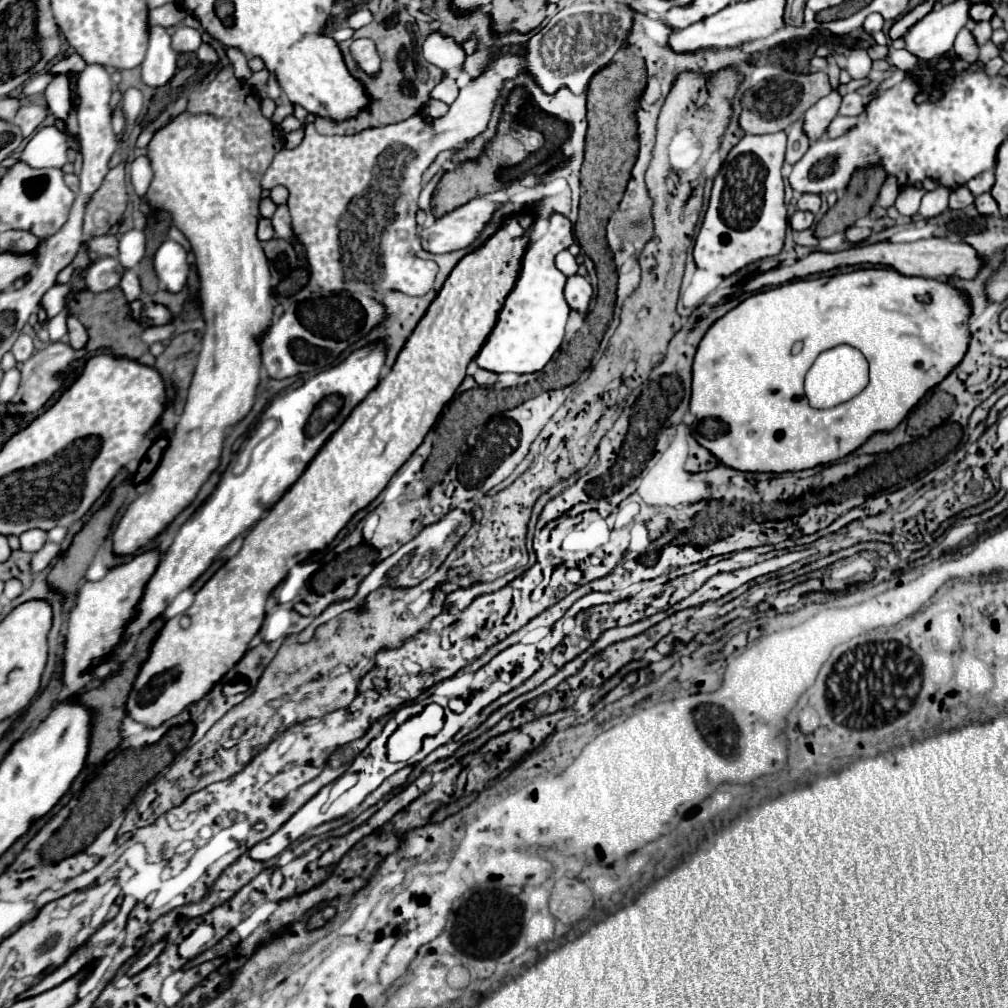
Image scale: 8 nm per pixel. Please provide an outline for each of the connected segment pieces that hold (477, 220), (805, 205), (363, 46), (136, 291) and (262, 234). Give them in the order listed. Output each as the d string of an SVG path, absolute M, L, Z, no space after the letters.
M475 199L447 213L431 227L419 231L423 249L431 253L451 253L473 245L491 221L497 207L499 205L495 201Z
M801 195L799 201L797 201L797 207L803 209L803 211L811 211L811 213L817 213L819 207L821 207L821 197L819 195Z
M355 39L351 45L351 53L363 71L367 71L369 75L377 75L379 55L377 55L375 43L371 39Z
M127 269L127 273L123 275L123 281L119 283L119 287L123 289L127 301L135 301L135 299L141 297L141 283L139 283L139 277L137 277L135 269Z
M265 217L259 219L259 231L257 231L257 237L259 237L261 241L273 239L273 225L271 225L271 219L265 219Z

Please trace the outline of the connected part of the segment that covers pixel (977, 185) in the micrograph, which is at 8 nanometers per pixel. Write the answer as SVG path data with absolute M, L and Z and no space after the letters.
M985 171L985 173L981 173L979 177L973 177L973 179L967 183L967 187L971 189L973 195L981 195L981 193L985 193L985 191L991 191L993 185L995 185L995 173L993 173L993 171Z

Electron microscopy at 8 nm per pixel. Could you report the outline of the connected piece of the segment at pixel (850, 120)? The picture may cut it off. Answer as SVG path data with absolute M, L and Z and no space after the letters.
M837 115L835 121L833 121L833 123L829 125L829 129L827 129L827 137L837 139L837 137L845 135L849 129L853 129L857 123L859 123L857 117L843 117L843 115Z

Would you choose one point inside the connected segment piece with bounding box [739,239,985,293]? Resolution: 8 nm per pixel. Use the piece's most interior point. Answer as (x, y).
(927, 257)

